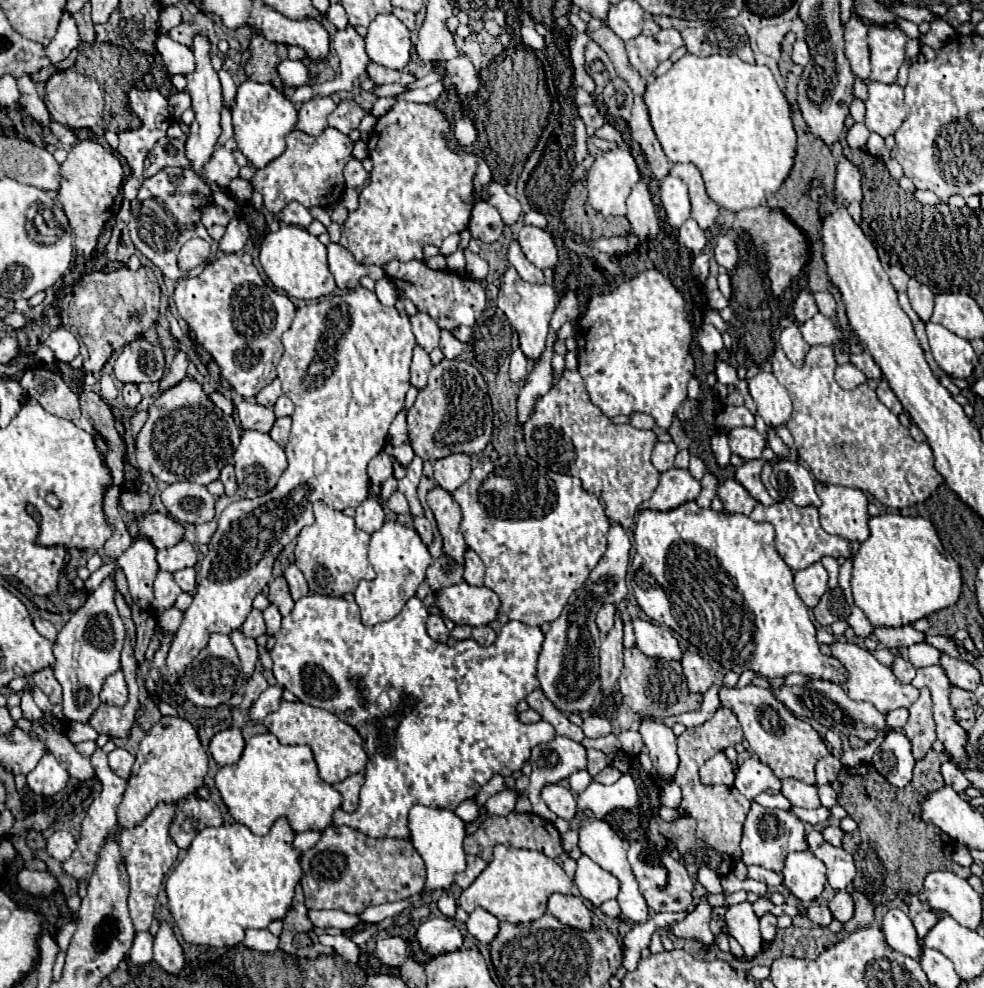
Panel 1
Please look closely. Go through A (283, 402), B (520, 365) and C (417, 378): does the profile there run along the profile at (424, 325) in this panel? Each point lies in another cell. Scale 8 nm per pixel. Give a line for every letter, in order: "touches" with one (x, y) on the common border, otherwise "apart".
A: apart
B: apart
C: touches (422, 348)

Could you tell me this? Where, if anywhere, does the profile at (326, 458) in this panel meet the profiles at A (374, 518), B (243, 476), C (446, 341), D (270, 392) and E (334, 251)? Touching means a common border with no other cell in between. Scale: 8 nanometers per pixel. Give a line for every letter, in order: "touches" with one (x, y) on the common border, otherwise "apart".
A: touches (361, 502)
B: touches (275, 484)
C: apart
D: touches (280, 384)
E: touches (349, 290)

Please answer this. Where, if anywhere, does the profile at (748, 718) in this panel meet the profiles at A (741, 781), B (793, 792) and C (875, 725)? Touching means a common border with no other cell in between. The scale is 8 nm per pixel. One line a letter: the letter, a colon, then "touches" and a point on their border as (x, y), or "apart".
A: touches (768, 766)
B: touches (799, 781)
C: touches (787, 707)

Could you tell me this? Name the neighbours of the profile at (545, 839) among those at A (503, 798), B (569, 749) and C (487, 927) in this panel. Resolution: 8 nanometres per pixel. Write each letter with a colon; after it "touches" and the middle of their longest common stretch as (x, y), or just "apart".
A: touches (502, 815)
B: touches (542, 817)
C: apart

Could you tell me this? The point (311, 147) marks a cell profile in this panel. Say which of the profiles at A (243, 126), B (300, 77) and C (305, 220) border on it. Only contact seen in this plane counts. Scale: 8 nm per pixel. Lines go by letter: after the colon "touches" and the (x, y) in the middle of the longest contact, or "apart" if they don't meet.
A: touches (280, 153)
B: apart
C: touches (289, 203)

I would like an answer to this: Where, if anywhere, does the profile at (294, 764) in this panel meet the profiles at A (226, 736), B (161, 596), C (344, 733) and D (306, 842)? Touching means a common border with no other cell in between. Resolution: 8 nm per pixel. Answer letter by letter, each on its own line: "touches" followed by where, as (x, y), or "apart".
A: touches (239, 758)
B: apart
C: touches (311, 751)
D: touches (307, 830)

